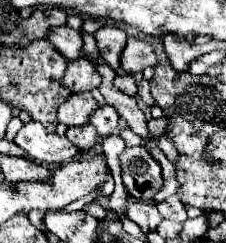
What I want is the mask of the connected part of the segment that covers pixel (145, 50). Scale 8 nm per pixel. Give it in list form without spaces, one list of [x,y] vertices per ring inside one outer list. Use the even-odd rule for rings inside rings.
[[[128,38],[126,48],[122,52],[122,58],[120,58],[120,66],[128,74],[142,72],[146,66],[156,66],[156,64],[158,64],[158,60],[156,60],[154,48],[148,42],[136,40],[136,38]]]

